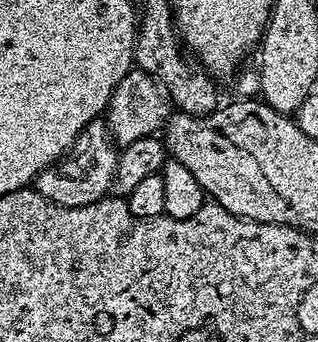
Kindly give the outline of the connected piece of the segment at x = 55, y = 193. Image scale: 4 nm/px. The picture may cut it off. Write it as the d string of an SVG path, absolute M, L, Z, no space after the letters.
M103 118L95 119L84 127L63 159L57 159L51 167L38 173L34 180L34 190L59 207L85 207L97 203L113 190L117 158L118 148L112 141L107 122Z

